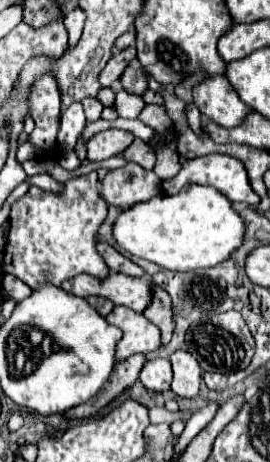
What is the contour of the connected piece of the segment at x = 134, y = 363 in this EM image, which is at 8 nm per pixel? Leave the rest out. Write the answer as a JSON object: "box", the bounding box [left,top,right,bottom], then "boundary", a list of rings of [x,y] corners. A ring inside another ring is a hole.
{"box":[63,354,145,420],"boundary":[[[135,354],[123,362],[117,362],[109,380],[105,382],[105,386],[85,404],[65,412],[63,416],[67,420],[73,420],[73,418],[89,418],[93,414],[97,414],[101,408],[105,408],[111,400],[115,400],[119,394],[123,394],[127,388],[131,388],[135,384],[135,380],[139,378],[139,372],[145,364],[145,356],[143,354]]]}

